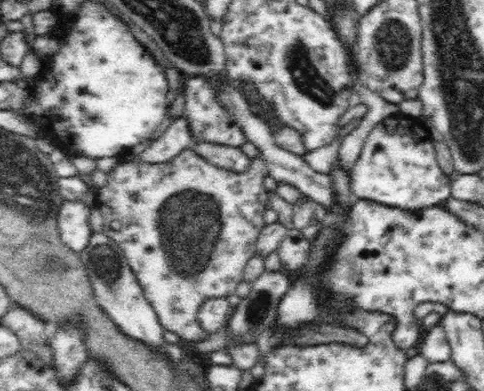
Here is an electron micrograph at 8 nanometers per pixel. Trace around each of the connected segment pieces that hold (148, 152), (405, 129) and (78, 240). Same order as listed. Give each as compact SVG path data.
M181 116L172 123L164 133L143 152L139 154L139 160L156 164L156 162L168 162L184 149L192 149L195 138L190 131L190 124L186 117Z
M398 113L382 120L372 128L358 159L349 171L350 189L352 189L354 200L374 201L402 210L417 210L440 206L444 200L450 199L452 180L438 164L433 144L434 140L430 136L426 123L421 118L406 118Z
M64 201L58 212L58 230L60 238L66 246L74 252L84 250L92 236L92 229L88 223L90 210L84 209L74 201Z

